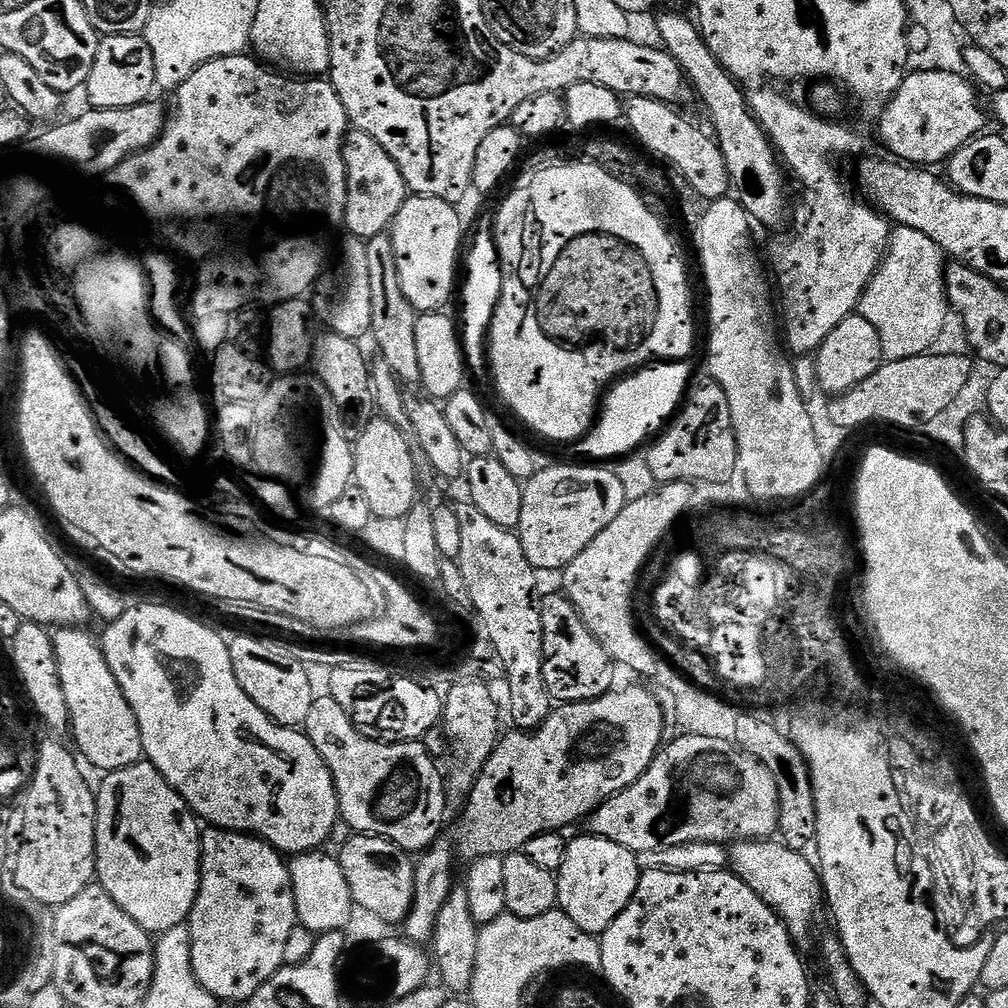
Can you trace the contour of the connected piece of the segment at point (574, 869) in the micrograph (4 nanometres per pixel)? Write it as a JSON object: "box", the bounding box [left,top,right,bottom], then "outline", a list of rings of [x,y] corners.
{"box":[556,834,641,937],"outline":[[[583,834],[577,840],[568,840],[566,859],[562,862],[556,876],[556,899],[559,911],[565,912],[578,926],[578,930],[586,930],[594,937],[599,937],[626,910],[630,898],[634,898],[634,890],[640,881],[641,867],[637,853],[626,850],[626,846],[618,846],[618,842],[610,842],[606,838],[598,838],[591,834]]]}

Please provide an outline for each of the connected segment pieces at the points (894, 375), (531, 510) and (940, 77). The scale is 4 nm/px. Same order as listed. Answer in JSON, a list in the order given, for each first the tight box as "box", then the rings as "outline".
[{"box":[829,355,973,430],"outline":[[[934,355],[885,362],[866,382],[839,393],[829,406],[835,425],[855,430],[875,420],[889,420],[900,428],[927,429],[962,393],[973,370],[973,361],[964,356]]]},{"box":[518,464,626,573],"outline":[[[576,464],[541,467],[523,485],[522,518],[518,535],[526,558],[541,573],[567,568],[623,510],[626,499],[622,482],[608,466],[579,468]]]},{"box":[880,71,986,166],"outline":[[[915,71],[905,75],[899,90],[883,105],[880,140],[897,161],[913,166],[943,165],[985,131],[986,108],[976,97],[973,81],[961,73]]]}]

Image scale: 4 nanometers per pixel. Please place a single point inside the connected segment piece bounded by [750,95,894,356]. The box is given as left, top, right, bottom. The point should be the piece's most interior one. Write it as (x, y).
(839, 242)

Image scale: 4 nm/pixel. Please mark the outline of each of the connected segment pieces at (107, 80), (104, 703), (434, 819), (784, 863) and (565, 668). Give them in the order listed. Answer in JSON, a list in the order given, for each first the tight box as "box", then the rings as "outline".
[{"box":[86,34,157,108],"outline":[[[143,34],[104,36],[86,85],[92,108],[125,108],[141,104],[157,91],[154,54]]]},{"box":[54,626,144,773],"outline":[[[64,626],[54,636],[56,665],[62,682],[62,694],[66,694],[70,733],[72,732],[77,746],[80,747],[81,757],[84,755],[94,767],[101,768],[101,773],[117,772],[132,764],[141,763],[144,756],[142,738],[138,730],[138,718],[134,718],[134,710],[130,710],[130,702],[126,702],[122,694],[122,686],[118,686],[97,637],[95,640],[90,633],[79,632],[78,629],[79,627],[76,626]]]},{"box":[302,695,450,854],"outline":[[[323,695],[313,699],[302,730],[334,778],[340,820],[348,823],[353,833],[380,836],[409,854],[433,847],[441,839],[450,799],[445,777],[436,769],[437,761],[430,758],[419,739],[385,744],[366,738],[332,695]]]},{"box":[728,842,825,946],"outline":[[[736,842],[728,852],[730,871],[742,878],[786,926],[797,945],[805,946],[812,940],[812,927],[825,907],[824,885],[820,882],[817,865],[808,861],[803,852],[790,850],[783,842]]]},{"box":[541,591,617,704],"outline":[[[559,591],[543,597],[541,602],[542,638],[544,639],[544,665],[542,678],[545,690],[553,701],[560,704],[577,704],[596,700],[613,691],[617,665],[602,642],[594,638],[592,631],[582,622],[578,610]]]}]

